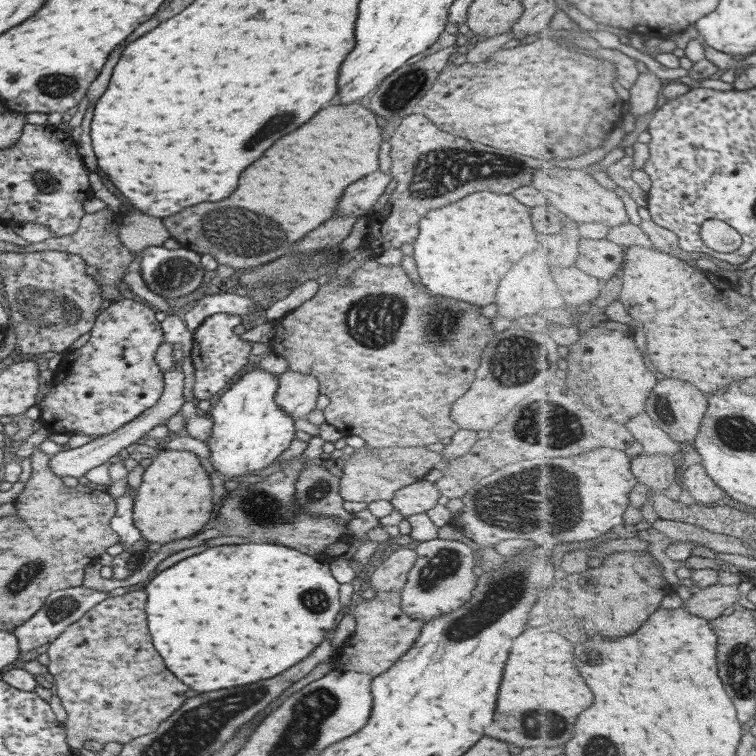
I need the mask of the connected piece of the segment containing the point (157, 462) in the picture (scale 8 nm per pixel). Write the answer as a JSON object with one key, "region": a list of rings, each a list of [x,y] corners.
{"region":[[[160,448],[151,454],[151,464],[145,468],[136,495],[133,497],[133,526],[139,530],[140,538],[149,544],[149,550],[163,546],[167,542],[187,538],[203,528],[209,520],[211,504],[210,476],[203,470],[195,454],[189,451]]]}

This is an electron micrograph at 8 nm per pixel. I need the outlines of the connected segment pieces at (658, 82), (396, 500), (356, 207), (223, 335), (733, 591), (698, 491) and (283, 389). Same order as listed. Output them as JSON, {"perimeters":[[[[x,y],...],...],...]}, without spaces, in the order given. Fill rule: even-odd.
{"perimeters":[[[[651,71],[640,75],[635,86],[629,91],[630,99],[627,101],[628,110],[634,117],[637,116],[637,121],[641,116],[647,116],[657,106],[659,102],[657,96],[662,92],[664,85],[665,81]]],[[[419,479],[395,490],[389,501],[400,516],[406,518],[427,512],[437,504],[437,498],[438,490],[434,483]]],[[[371,172],[371,174],[363,176],[361,180],[349,184],[347,196],[343,194],[337,204],[337,212],[359,217],[368,214],[369,208],[379,200],[379,197],[384,194],[387,184],[391,182],[389,176],[390,174],[383,174],[383,172]]],[[[211,314],[193,330],[190,357],[193,367],[191,392],[195,400],[207,401],[215,394],[221,394],[227,388],[229,380],[247,364],[252,342],[242,340],[233,332],[237,324],[241,324],[241,318],[235,314]]],[[[739,580],[736,585],[719,583],[697,592],[695,596],[683,603],[684,610],[713,622],[715,618],[722,617],[727,609],[740,604],[747,592],[748,586],[743,580]]],[[[695,463],[687,467],[680,483],[686,487],[693,498],[703,504],[711,505],[721,498],[725,498],[725,490],[707,474],[702,463]]],[[[287,370],[277,376],[274,404],[287,416],[299,419],[315,409],[319,382],[311,374]]]]}

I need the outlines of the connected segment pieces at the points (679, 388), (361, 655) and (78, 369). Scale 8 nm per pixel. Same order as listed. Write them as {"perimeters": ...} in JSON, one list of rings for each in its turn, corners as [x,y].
{"perimeters":[[[[664,378],[655,386],[655,394],[648,398],[645,414],[678,443],[687,440],[695,442],[706,418],[708,398],[709,396],[692,382],[685,382],[679,378]]],[[[400,590],[375,592],[373,598],[363,599],[361,604],[350,607],[351,613],[355,616],[355,630],[343,645],[334,650],[335,669],[377,677],[414,646],[424,624],[403,615],[399,595]]],[[[121,299],[105,304],[96,316],[88,334],[89,338],[80,348],[62,355],[61,365],[56,368],[53,383],[47,386],[47,393],[39,400],[41,424],[55,426],[55,418],[59,426],[77,428],[77,434],[91,434],[99,438],[103,434],[114,432],[119,426],[127,424],[145,409],[156,404],[163,390],[162,373],[155,363],[155,350],[164,342],[160,322],[154,317],[155,309],[148,304],[132,299]]]]}

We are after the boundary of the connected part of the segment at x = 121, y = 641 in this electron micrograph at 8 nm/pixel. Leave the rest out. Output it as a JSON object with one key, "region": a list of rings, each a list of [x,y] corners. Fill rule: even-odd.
{"region":[[[143,590],[129,591],[114,597],[105,597],[79,620],[55,638],[46,650],[49,658],[47,671],[53,677],[56,696],[59,697],[67,719],[63,723],[66,744],[81,749],[88,741],[107,744],[126,744],[139,736],[154,732],[158,724],[177,710],[186,699],[187,686],[183,686],[171,672],[165,670],[159,654],[151,646],[145,620],[147,594]]]}

